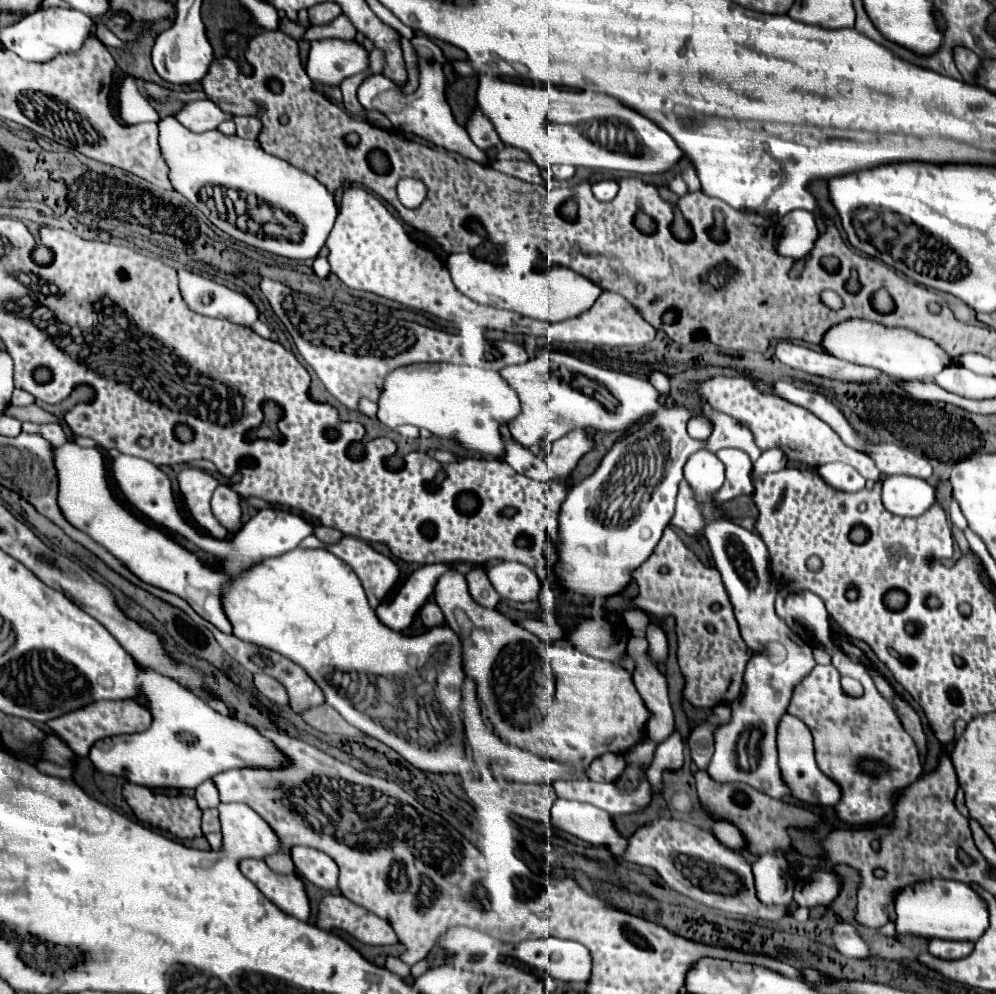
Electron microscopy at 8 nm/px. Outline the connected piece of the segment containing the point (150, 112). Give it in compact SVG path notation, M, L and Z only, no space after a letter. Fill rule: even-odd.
M126 78L120 84L120 120L124 124L138 124L138 122L158 122L158 114L148 102L144 94L138 92L136 84L132 78Z

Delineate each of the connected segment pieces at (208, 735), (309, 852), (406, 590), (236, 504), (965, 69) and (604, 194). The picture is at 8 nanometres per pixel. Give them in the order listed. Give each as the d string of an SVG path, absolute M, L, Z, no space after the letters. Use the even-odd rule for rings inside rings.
M142 666L140 670L142 670L140 680L144 686L142 696L146 698L146 706L154 718L152 726L140 734L98 740L90 750L90 760L100 772L122 776L128 782L148 788L196 788L204 780L232 768L284 768L284 764L290 764L288 756L284 758L284 754L274 746L274 742L262 736L254 726L208 708L208 704L204 704L198 696L192 696L192 692L184 690L174 680L160 676L150 668Z
M294 846L292 860L308 882L326 890L338 888L338 866L324 852L310 846Z
M435 563L430 566L420 566L418 570L414 570L408 580L402 584L402 588L398 590L398 594L390 600L390 602L382 602L376 608L378 618L396 630L404 630L410 626L410 622L414 620L414 614L418 612L418 608L430 598L430 594L436 588L436 580L446 574L448 570L452 570L452 566L448 564Z
M222 484L214 490L212 512L230 530L230 534L234 534L238 530L238 524L240 524L238 520L240 520L242 512L238 512L238 508L240 508L240 498L230 486Z
M956 48L956 68L960 70L962 78L974 84L974 72L980 66L980 58L968 48Z
M604 180L604 182L598 182L592 186L592 192L598 200L602 202L608 202L618 194L618 182L614 180Z

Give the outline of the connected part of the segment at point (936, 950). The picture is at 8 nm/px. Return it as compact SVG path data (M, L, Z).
M930 940L930 952L944 960L956 960L964 958L974 950L974 942L968 940Z

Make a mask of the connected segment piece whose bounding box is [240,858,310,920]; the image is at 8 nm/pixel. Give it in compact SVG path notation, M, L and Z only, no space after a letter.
M256 858L242 860L240 870L282 912L286 912L298 920L310 918L310 902L308 902L306 888L304 888L304 882L300 876L276 874L266 866L264 860L256 860Z

